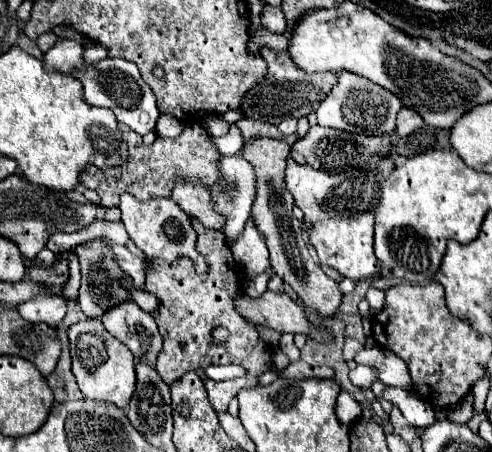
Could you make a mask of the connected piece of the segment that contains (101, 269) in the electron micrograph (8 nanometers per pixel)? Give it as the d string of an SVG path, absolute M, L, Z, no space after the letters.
M85 244L75 248L79 262L81 262L81 290L79 290L79 304L85 316L89 318L99 318L101 312L105 312L105 308L117 304L117 300L127 300L131 298L119 284L117 278L121 278L125 272L119 272L117 264L113 264L111 260L105 260L105 252L101 252L101 248L85 248Z

